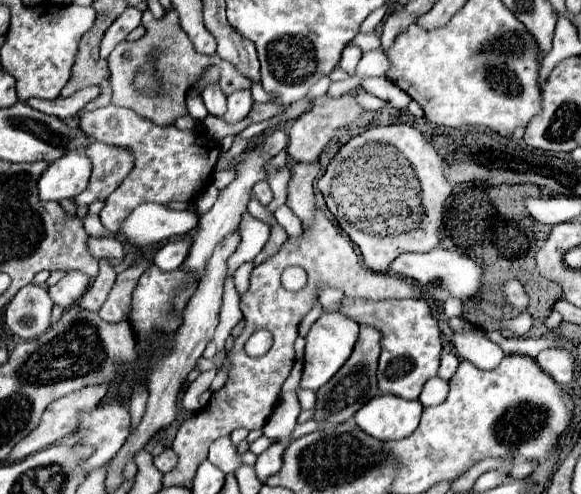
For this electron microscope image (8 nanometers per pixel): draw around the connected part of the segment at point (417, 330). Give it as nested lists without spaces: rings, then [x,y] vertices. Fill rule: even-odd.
[[[342,299],[338,311],[358,324],[374,325],[382,331],[382,353],[378,363],[378,387],[404,399],[418,399],[424,383],[432,379],[440,365],[440,329],[432,317],[430,305],[422,299],[386,299],[386,301],[354,301]]]

